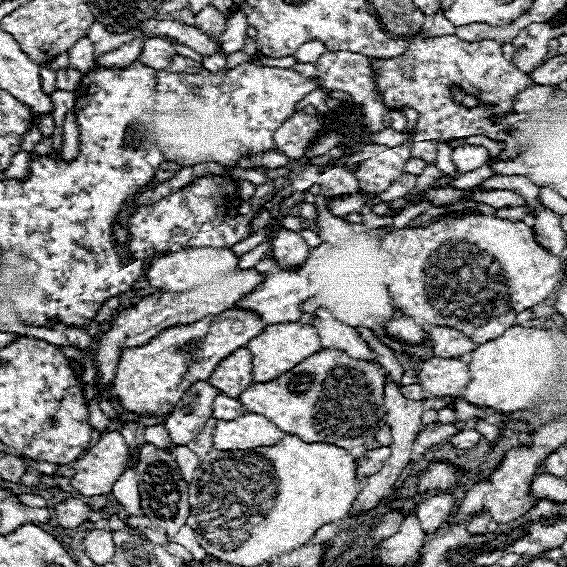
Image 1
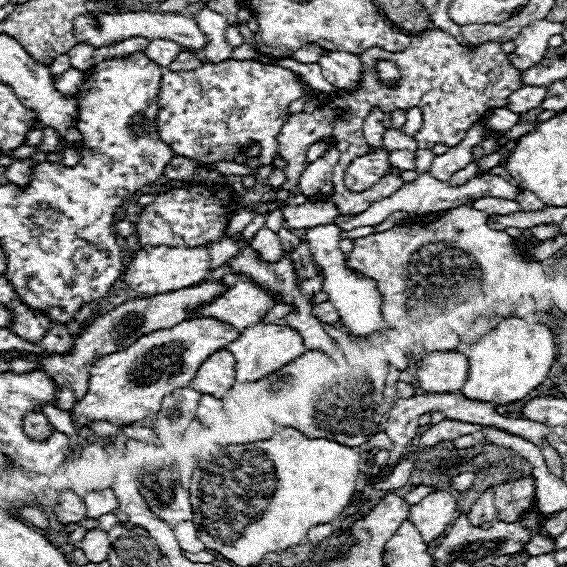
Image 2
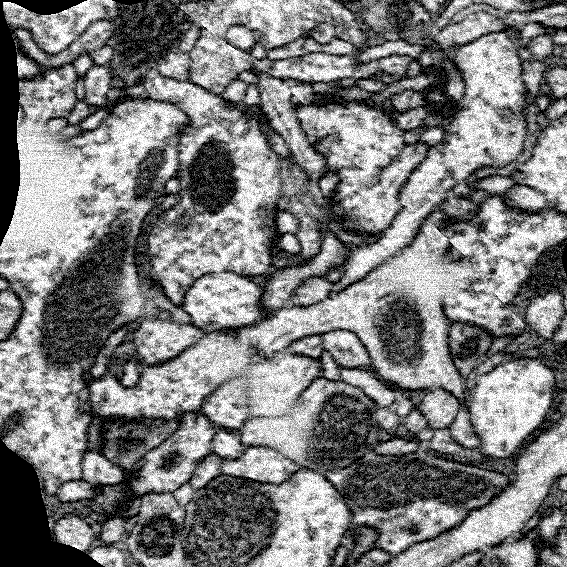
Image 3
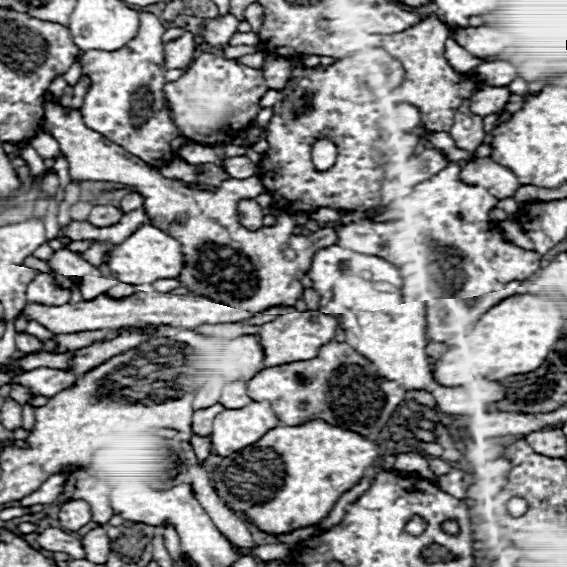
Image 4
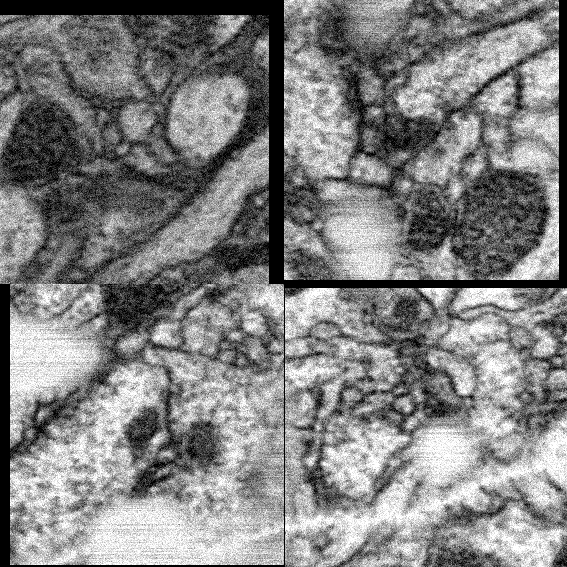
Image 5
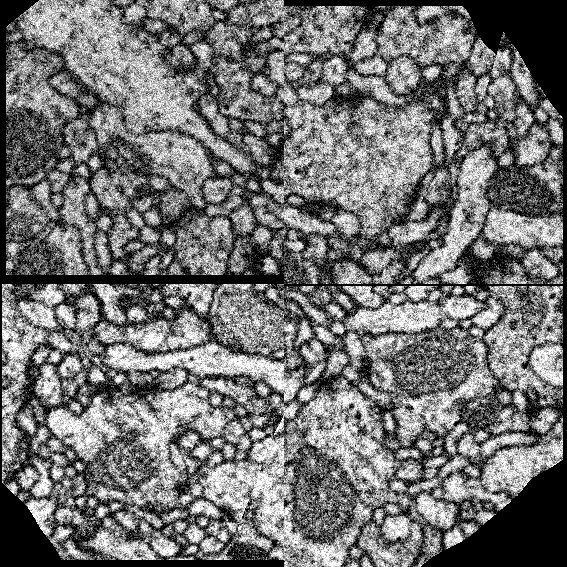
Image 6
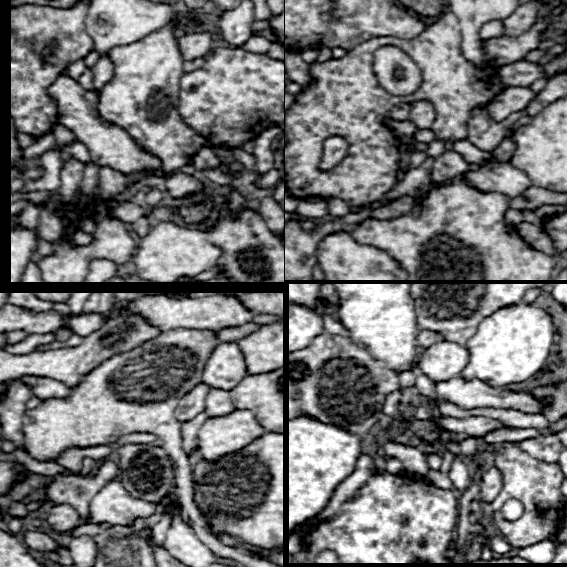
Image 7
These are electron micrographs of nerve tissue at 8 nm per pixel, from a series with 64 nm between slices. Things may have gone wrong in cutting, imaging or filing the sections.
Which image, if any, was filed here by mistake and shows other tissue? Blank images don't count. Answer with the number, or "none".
6

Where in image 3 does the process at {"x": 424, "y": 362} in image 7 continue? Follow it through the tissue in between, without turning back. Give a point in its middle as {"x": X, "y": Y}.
{"x": 441, "y": 409}

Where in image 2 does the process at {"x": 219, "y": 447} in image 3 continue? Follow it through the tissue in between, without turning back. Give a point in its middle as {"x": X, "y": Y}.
{"x": 211, "y": 411}

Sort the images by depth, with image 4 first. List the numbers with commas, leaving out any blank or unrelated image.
4, 7, 2, 1, 5, 3

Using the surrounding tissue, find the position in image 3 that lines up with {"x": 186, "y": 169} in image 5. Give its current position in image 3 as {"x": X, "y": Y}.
{"x": 491, "y": 451}

